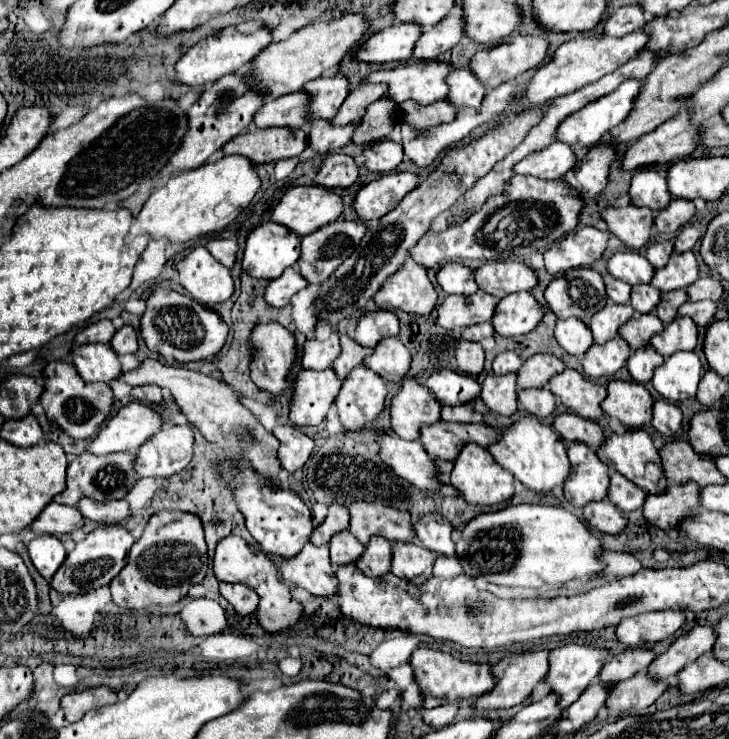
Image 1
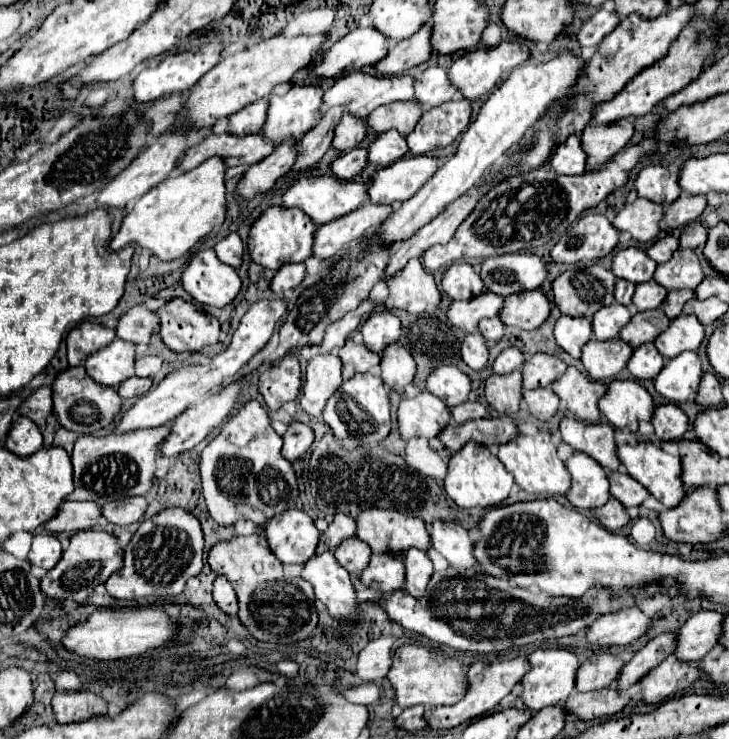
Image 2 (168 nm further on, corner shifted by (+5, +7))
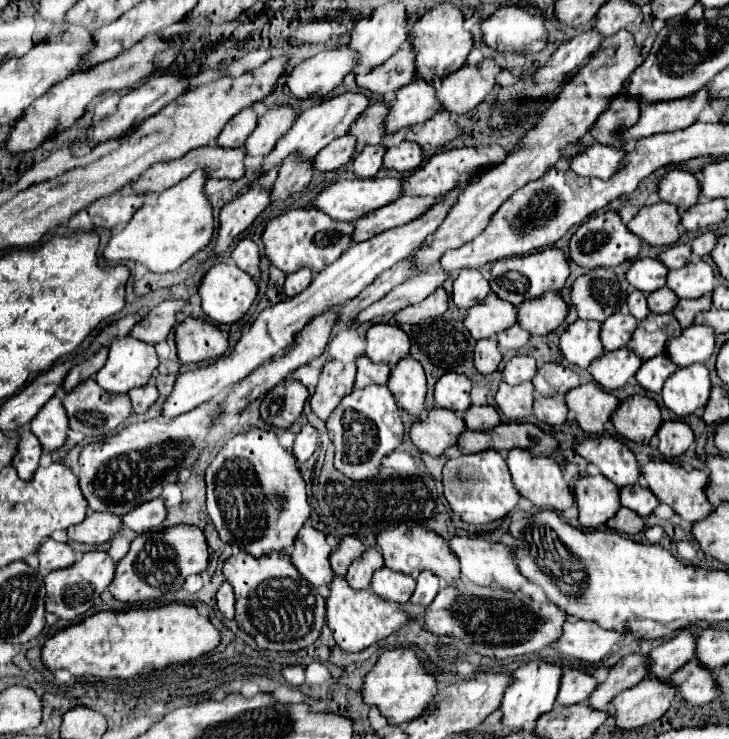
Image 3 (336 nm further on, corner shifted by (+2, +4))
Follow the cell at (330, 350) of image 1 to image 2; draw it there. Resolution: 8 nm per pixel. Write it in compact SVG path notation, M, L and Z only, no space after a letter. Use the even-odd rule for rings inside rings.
M365 301L365 305L359 305L359 309L347 313L347 315L341 317L339 321L327 325L327 329L325 329L325 337L323 337L323 341L319 343L321 351L323 351L323 353L329 353L331 349L339 349L339 347L343 347L343 345L345 345L345 339L349 337L349 333L357 329L359 321L361 321L371 309L373 309L373 303Z

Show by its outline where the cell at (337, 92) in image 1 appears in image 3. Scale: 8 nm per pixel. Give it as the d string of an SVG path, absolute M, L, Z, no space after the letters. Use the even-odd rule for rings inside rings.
M280 106L260 116L256 130L250 134L250 138L244 144L246 156L266 156L266 152L274 148L274 144L282 138L282 134L286 134L296 114L298 110L290 106Z

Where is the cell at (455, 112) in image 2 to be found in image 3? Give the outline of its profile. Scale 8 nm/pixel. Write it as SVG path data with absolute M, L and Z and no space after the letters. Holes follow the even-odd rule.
M438 110L434 118L422 124L414 124L414 128L408 128L406 140L416 142L424 148L436 148L454 142L460 134L462 132L456 126L456 122L452 122L450 114L446 110Z

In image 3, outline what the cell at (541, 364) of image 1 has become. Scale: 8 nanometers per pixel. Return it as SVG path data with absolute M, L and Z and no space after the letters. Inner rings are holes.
M556 362L540 366L532 382L538 394L552 396L552 398L564 398L568 390L580 386L578 374Z

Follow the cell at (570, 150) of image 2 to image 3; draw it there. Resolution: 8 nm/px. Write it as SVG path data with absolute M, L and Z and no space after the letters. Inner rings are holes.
M594 142L594 148L590 148L590 152L582 152L582 156L576 156L574 160L570 160L570 170L574 170L578 176L608 180L620 170L620 162L624 154L626 154L626 148L602 146Z

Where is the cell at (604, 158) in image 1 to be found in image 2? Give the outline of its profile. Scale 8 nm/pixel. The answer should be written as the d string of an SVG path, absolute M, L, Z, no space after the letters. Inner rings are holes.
M631 119L615 125L587 125L581 135L581 145L587 155L587 171L597 171L611 161L631 139Z

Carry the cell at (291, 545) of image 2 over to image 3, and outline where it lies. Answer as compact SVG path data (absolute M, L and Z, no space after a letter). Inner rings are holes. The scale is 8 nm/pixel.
M304 526L302 532L298 532L298 540L294 542L294 566L298 572L316 588L328 586L334 578L334 572L330 568L330 552L332 548L326 542L326 536L318 532L316 528Z

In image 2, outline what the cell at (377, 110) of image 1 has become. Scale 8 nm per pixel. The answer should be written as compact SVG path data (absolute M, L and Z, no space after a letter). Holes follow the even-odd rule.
M343 113L341 123L335 127L335 139L333 139L333 147L337 151L349 151L353 147L357 147L365 137L367 137L369 125L365 119L359 119L351 113Z

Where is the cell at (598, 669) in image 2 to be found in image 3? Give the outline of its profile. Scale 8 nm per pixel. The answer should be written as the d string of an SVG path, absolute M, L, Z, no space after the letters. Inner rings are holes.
M568 668L562 674L556 702L560 706L572 706L572 704L586 702L586 696L590 696L590 690L594 690L596 686L598 682L590 672Z

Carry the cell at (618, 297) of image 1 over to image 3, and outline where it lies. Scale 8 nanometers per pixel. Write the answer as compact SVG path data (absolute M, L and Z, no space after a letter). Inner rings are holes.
M632 290L630 296L628 296L628 310L638 320L644 320L650 314L650 310L646 306L646 298L648 298L648 294L646 292L638 292L638 290Z

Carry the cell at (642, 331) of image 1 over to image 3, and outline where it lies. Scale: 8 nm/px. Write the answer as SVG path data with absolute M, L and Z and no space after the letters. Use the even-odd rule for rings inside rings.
M650 314L642 320L628 342L628 348L642 360L650 360L666 350L666 342L680 336L682 328L674 314Z

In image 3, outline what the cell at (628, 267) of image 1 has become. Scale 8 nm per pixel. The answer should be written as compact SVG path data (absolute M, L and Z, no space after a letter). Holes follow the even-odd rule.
M642 258L642 260L636 260L630 266L630 270L626 274L626 280L636 290L642 290L642 292L650 294L650 292L666 286L666 274L668 274L668 268L660 260Z

